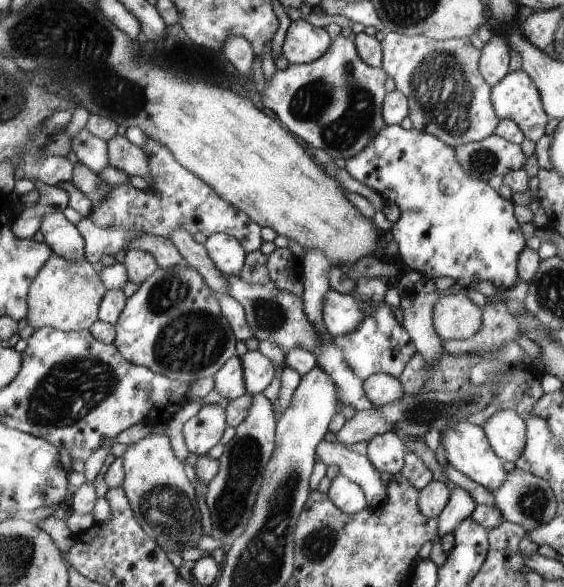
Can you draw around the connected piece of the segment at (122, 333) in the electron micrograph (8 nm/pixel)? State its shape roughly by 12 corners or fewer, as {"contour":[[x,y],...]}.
{"contour":[[188,264],[127,299],[112,343],[191,384],[235,354],[216,294]]}

